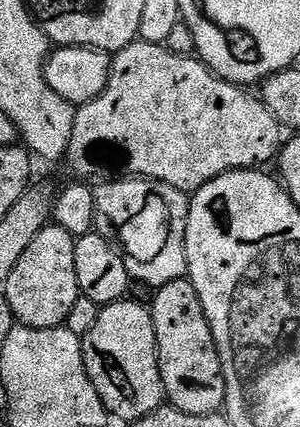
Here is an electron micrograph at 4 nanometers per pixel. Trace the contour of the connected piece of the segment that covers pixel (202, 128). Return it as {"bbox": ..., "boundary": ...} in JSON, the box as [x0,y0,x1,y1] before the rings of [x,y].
{"bbox":[64,39,284,195],"boundary":[[[141,39],[133,41],[131,45],[124,47],[119,53],[113,54],[106,90],[96,99],[89,101],[88,104],[77,106],[72,123],[72,139],[66,148],[64,165],[67,165],[78,176],[75,178],[90,179],[86,177],[94,177],[97,173],[104,172],[106,161],[111,161],[116,168],[123,169],[121,171],[123,174],[132,177],[148,177],[151,181],[163,181],[187,195],[193,194],[195,189],[200,188],[204,183],[208,183],[214,177],[230,173],[233,169],[266,167],[270,160],[271,164],[279,156],[284,144],[284,130],[280,122],[272,115],[272,111],[268,111],[268,107],[262,101],[261,96],[254,94],[253,97],[250,93],[253,92],[249,88],[233,85],[223,77],[215,77],[214,72],[203,61],[199,61],[197,56],[176,55],[171,53],[165,45],[153,45]]]}

